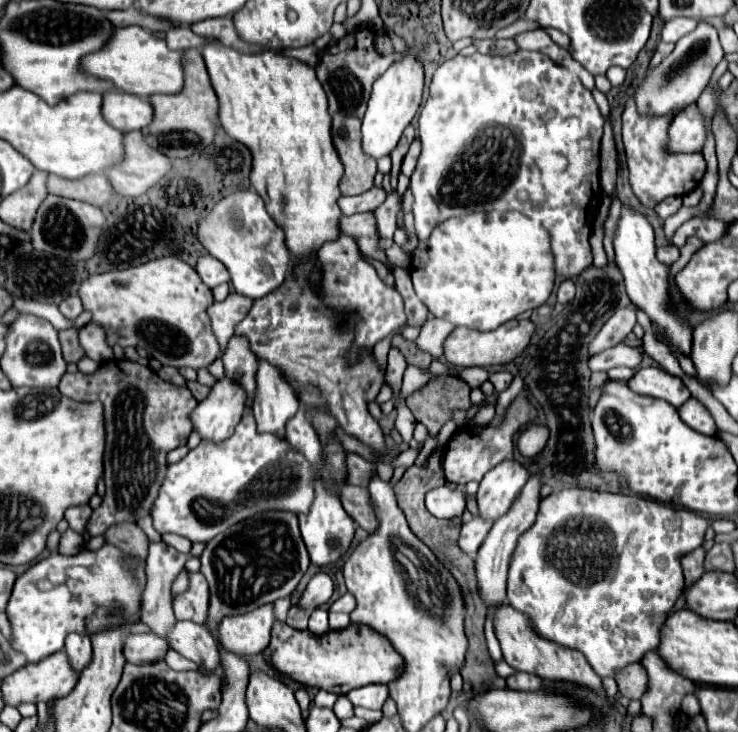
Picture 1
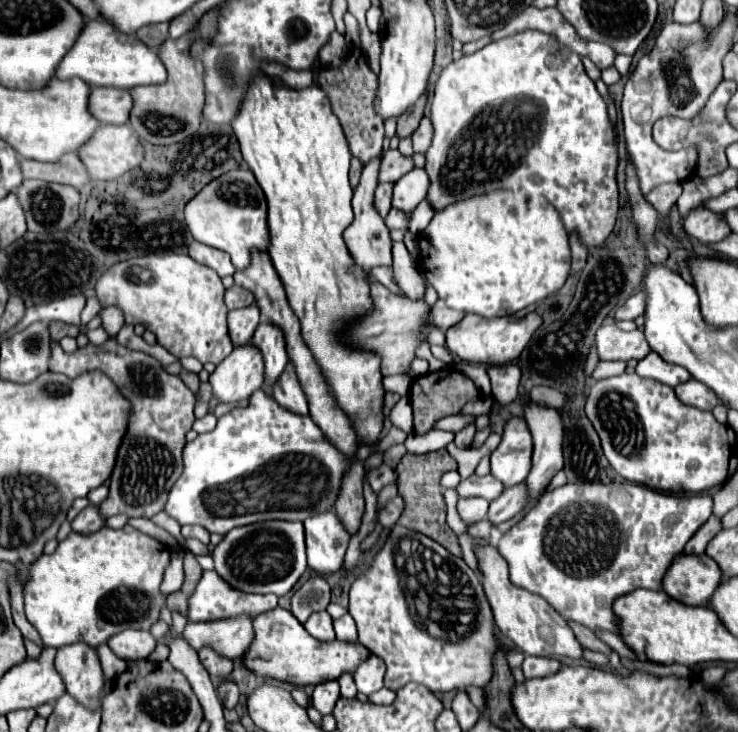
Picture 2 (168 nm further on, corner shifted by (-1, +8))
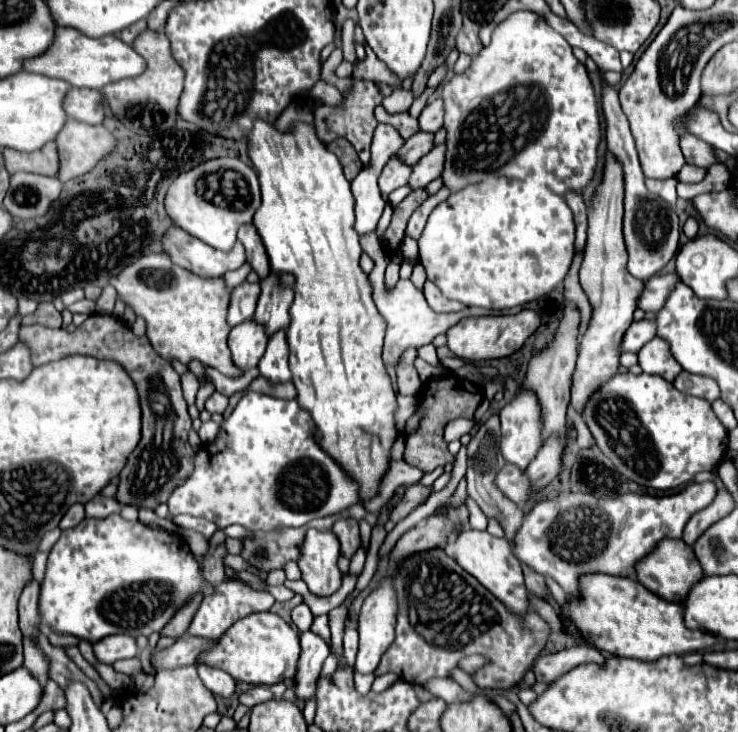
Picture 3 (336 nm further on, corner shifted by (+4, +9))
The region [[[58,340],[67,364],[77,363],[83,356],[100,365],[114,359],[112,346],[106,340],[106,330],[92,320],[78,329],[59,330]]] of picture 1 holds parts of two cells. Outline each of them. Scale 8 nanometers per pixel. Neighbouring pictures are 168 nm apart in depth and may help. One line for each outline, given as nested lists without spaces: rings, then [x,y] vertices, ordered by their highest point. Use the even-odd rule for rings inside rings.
[[[89,321],[78,328],[78,337],[85,355],[96,363],[108,362],[114,359],[112,346],[106,340],[106,330],[99,323]]]
[[[64,329],[58,331],[58,340],[66,363],[77,363],[85,355],[78,337],[78,329]]]

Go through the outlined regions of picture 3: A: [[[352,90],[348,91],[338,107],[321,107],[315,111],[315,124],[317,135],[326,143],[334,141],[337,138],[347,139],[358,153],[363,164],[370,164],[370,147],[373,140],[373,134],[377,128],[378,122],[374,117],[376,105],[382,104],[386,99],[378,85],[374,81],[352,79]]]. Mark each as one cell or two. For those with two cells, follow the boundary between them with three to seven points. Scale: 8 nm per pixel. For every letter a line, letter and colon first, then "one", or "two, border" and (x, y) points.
A: one

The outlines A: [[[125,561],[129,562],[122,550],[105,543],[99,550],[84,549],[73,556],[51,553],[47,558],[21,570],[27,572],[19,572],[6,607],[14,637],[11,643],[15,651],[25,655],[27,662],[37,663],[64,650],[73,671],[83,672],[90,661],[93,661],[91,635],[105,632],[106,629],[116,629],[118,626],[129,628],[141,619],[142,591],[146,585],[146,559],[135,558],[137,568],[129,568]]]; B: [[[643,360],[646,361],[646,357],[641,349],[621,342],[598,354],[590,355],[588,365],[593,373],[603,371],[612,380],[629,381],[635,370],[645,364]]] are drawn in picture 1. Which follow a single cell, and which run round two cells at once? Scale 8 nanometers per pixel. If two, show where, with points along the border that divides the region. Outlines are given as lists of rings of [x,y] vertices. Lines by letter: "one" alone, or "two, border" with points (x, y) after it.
A: two, border (89, 637), (84, 633), (71, 632), (63, 642), (64, 649)
B: two, border (634, 370), (625, 365), (616, 365), (606, 373)

